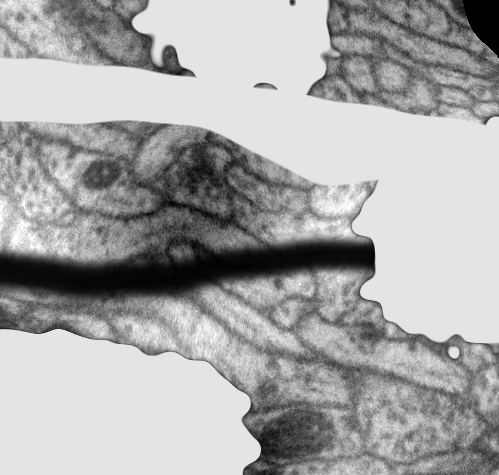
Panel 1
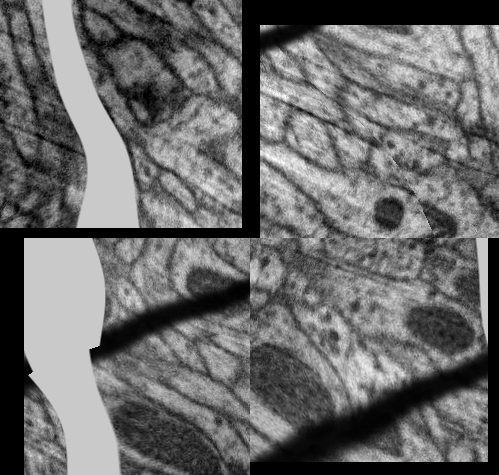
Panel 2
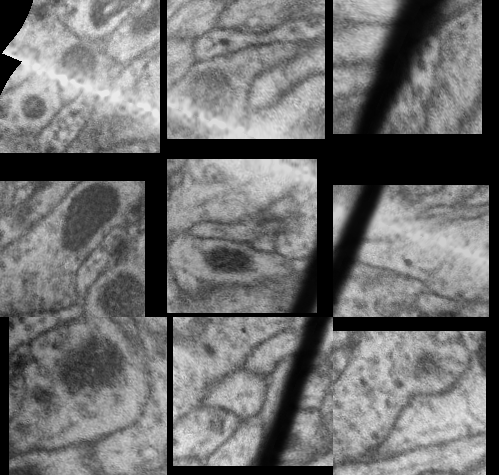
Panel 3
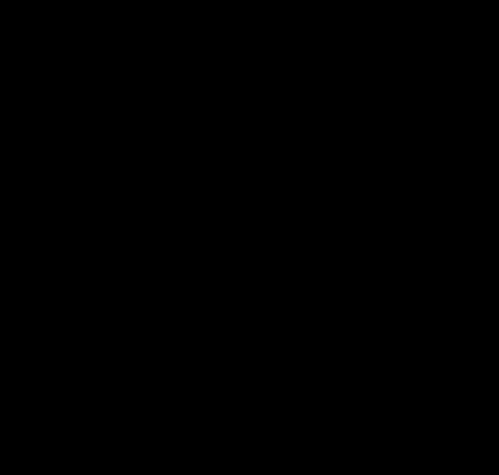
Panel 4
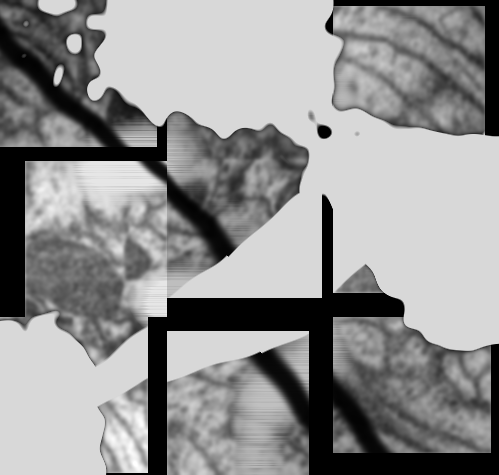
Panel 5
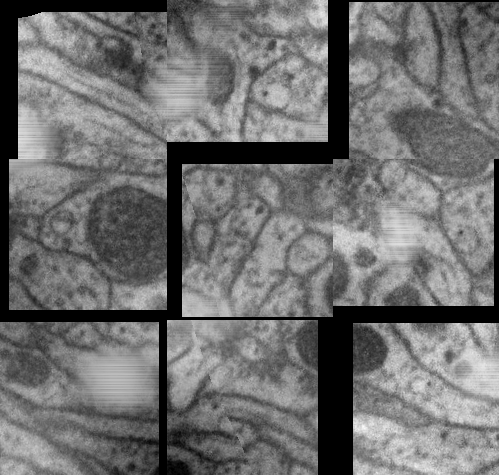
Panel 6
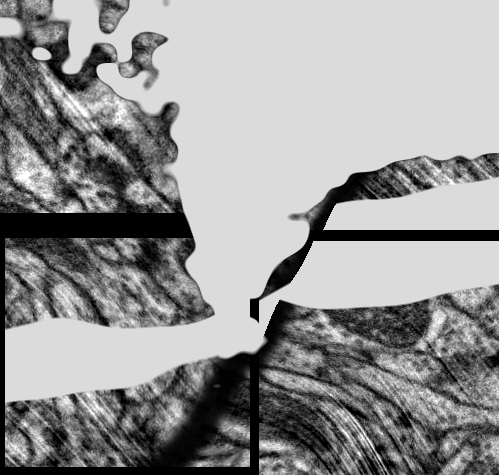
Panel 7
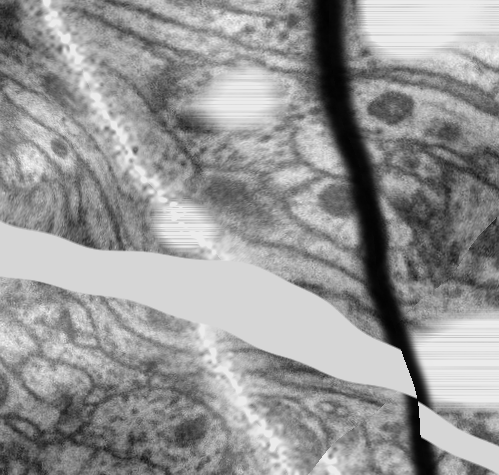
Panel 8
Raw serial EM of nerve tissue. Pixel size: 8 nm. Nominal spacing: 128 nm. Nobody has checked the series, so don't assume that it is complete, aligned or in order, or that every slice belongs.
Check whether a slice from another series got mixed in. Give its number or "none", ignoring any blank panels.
none

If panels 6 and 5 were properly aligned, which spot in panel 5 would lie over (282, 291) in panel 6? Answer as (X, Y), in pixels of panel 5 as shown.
(197, 146)

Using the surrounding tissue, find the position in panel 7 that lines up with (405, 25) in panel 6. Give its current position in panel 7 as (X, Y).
(122, 460)

